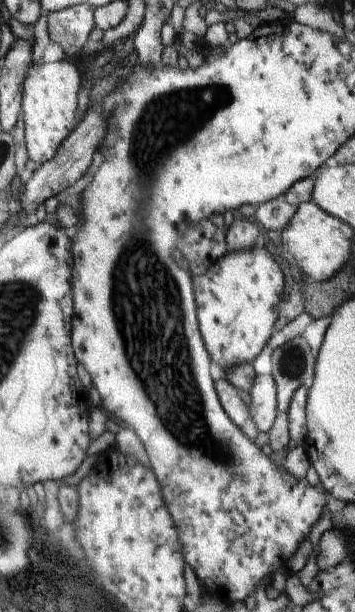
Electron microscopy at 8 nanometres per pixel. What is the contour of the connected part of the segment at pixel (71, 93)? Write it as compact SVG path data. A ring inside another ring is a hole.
M63 58L55 63L34 63L29 67L23 82L21 113L25 122L25 143L28 156L36 164L43 165L54 158L60 145L76 126L78 90L82 87L83 76L73 63Z

